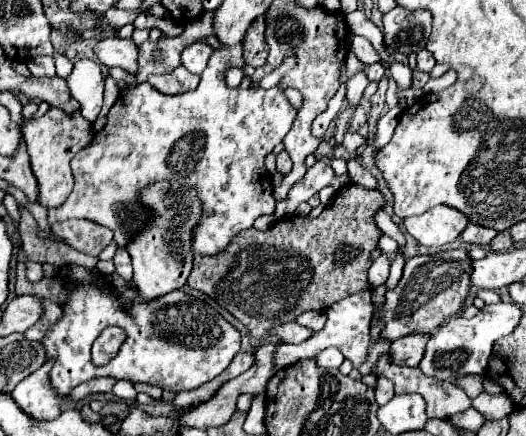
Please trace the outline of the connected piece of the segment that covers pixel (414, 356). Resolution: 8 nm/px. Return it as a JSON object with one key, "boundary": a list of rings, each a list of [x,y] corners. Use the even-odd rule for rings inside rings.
{"boundary":[[[412,334],[392,342],[390,360],[398,366],[418,366],[428,342],[428,334]]]}

